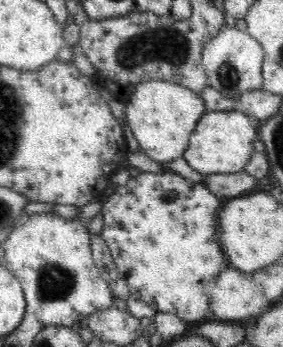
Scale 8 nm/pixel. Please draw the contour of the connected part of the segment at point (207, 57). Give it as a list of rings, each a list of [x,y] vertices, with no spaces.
[[[228,23],[217,36],[205,42],[201,55],[207,85],[219,91],[223,97],[238,100],[243,91],[262,87],[262,63],[266,55],[262,45],[246,31],[239,31]]]

